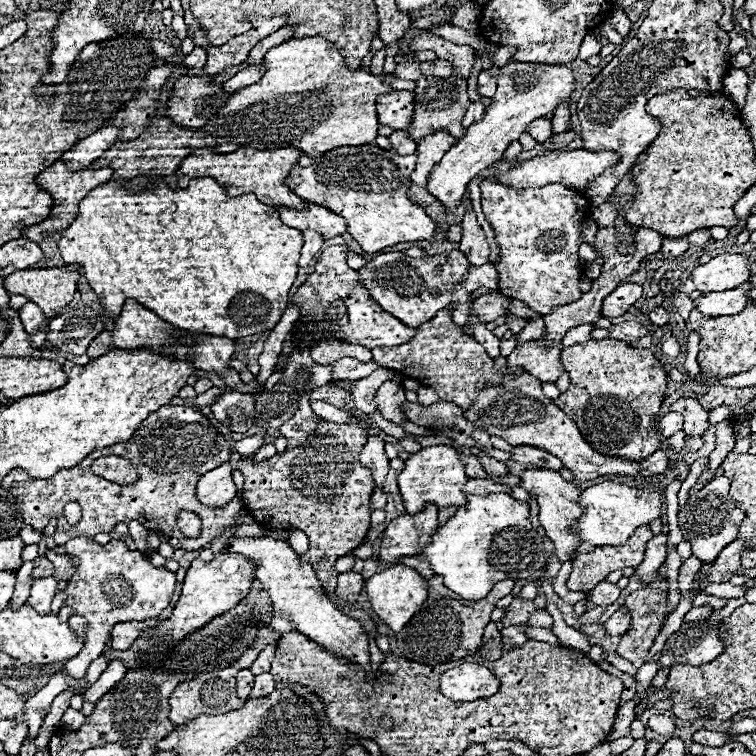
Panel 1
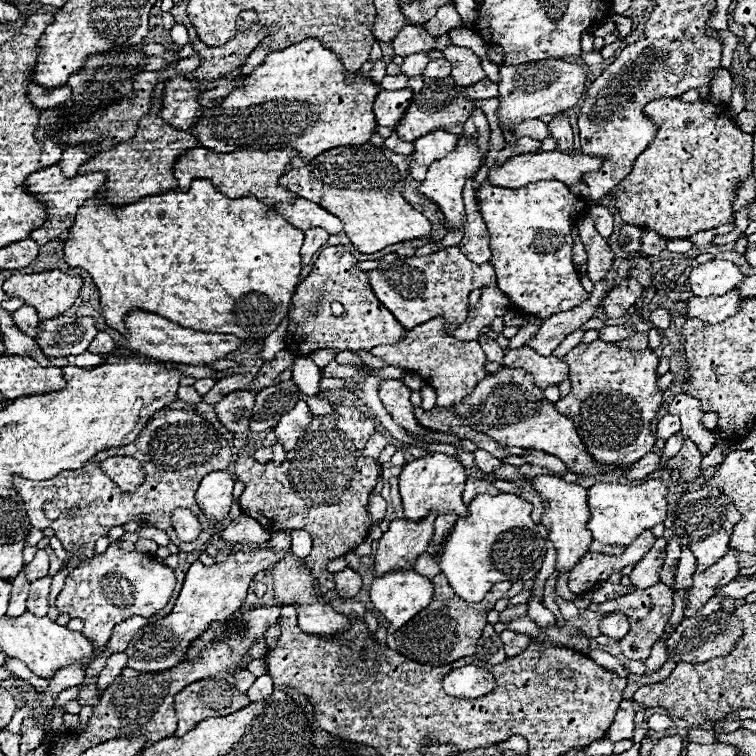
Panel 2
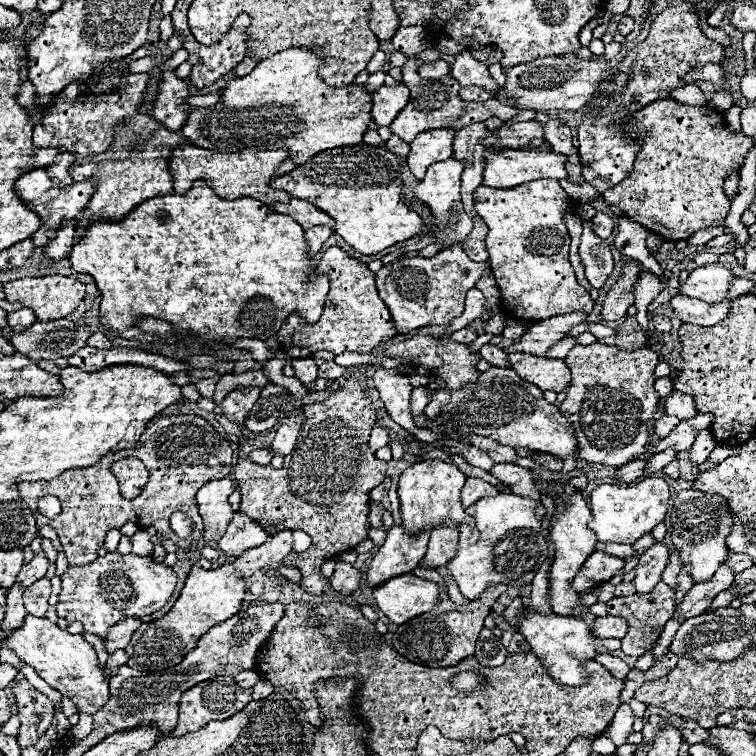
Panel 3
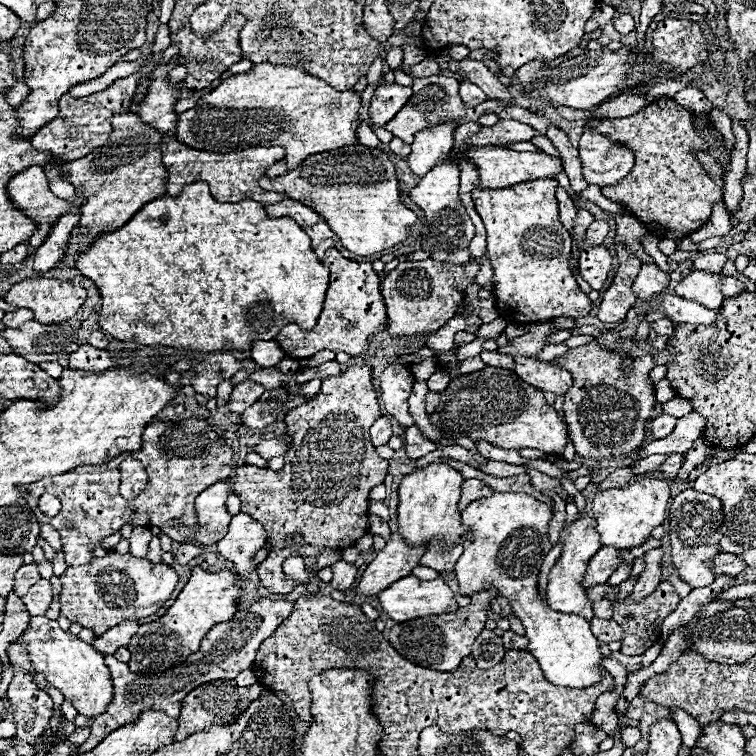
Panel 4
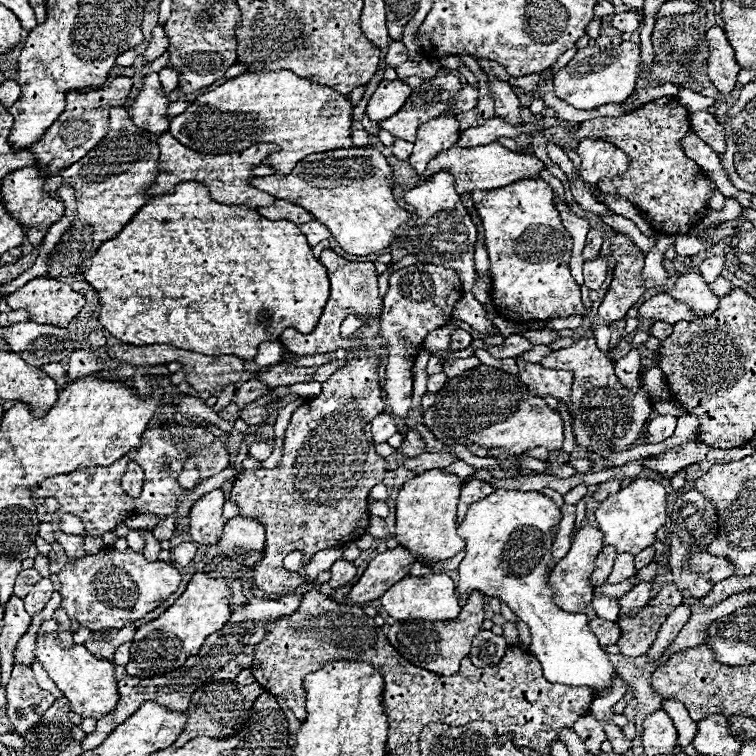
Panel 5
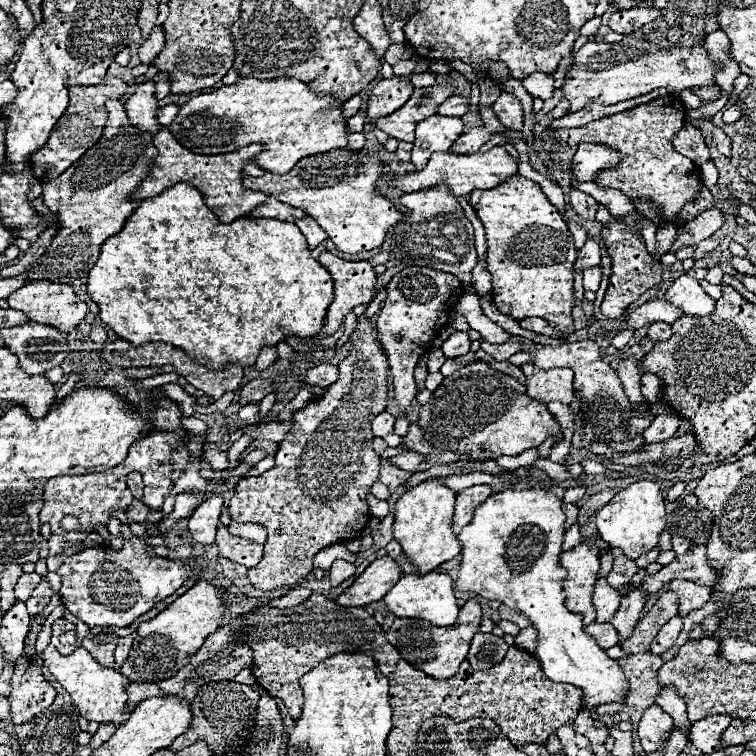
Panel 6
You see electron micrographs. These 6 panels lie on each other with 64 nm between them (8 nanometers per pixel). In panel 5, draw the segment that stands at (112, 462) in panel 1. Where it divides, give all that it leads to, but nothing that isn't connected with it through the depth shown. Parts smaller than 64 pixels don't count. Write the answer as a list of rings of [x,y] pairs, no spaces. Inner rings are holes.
[[[135,462],[129,463],[126,476],[122,478],[122,488],[126,490],[128,496],[140,496],[144,484],[144,471]]]

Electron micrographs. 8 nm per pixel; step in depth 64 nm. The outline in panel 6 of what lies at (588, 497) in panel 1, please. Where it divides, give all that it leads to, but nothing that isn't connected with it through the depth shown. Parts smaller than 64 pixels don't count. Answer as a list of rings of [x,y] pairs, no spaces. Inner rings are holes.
[[[640,480],[630,484],[626,490],[618,492],[604,508],[596,512],[596,526],[600,538],[608,546],[620,548],[632,560],[640,558],[650,550],[656,550],[658,538],[666,528],[666,508],[662,490],[652,480]]]

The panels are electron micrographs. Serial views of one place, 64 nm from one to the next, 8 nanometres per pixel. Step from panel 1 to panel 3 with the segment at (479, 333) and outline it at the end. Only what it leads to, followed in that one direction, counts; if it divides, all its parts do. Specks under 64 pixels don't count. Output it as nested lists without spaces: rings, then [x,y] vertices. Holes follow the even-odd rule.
[[[490,344],[482,346],[480,356],[482,356],[486,362],[490,362],[492,366],[498,366],[498,368],[508,368],[508,366],[510,366],[508,354],[506,354],[504,350],[500,350],[498,346],[490,346]]]

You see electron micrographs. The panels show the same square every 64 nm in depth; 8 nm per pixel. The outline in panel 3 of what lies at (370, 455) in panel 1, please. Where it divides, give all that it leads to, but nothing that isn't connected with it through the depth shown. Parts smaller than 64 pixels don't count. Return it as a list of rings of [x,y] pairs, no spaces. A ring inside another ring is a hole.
[[[376,424],[376,426],[372,428],[372,436],[370,436],[370,442],[368,442],[370,452],[376,452],[378,448],[386,446],[388,442],[390,442],[390,430],[384,428],[384,426],[380,426],[380,424]]]

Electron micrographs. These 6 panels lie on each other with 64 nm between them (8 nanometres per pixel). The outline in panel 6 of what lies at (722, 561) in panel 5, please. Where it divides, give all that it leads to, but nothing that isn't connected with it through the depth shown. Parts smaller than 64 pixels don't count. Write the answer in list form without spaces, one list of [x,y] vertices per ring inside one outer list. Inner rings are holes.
[[[694,546],[686,554],[674,558],[670,564],[666,564],[660,572],[646,576],[642,580],[644,598],[652,598],[662,586],[670,584],[676,578],[684,578],[688,582],[700,584],[700,586],[712,586],[718,580],[718,572],[708,566],[706,562],[706,548]]]

